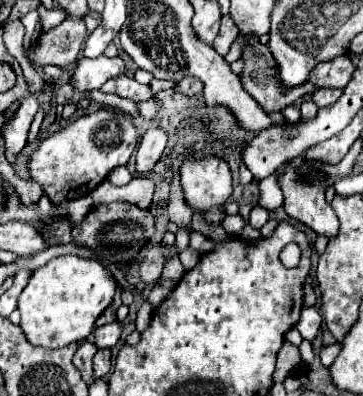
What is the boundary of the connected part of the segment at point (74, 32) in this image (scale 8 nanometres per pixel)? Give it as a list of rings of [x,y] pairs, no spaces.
[[[67,18],[57,28],[49,30],[35,42],[35,52],[27,52],[29,60],[39,66],[55,64],[55,66],[73,66],[79,60],[79,52],[83,48],[87,36],[85,22],[79,18]]]

